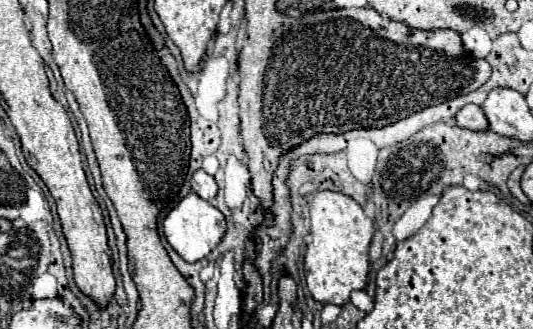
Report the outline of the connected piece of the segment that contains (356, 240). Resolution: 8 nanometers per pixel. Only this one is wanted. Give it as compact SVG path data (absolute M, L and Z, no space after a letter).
M316 192L310 204L310 244L304 258L306 284L312 298L320 304L344 306L354 290L364 290L368 284L370 260L368 246L374 234L374 220L368 218L362 206L340 192Z

